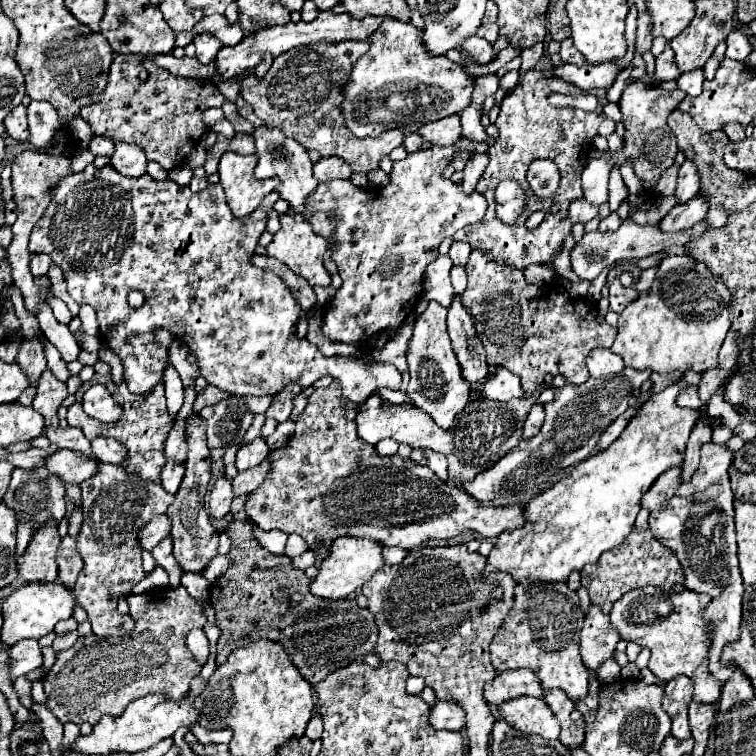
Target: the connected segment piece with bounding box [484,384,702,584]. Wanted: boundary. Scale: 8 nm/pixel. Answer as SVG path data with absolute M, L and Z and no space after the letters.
M672 384L664 388L660 394L652 396L628 422L620 438L602 452L594 452L590 458L580 462L568 478L564 476L544 494L536 496L526 504L526 524L520 530L502 532L488 556L488 564L484 568L484 576L490 572L508 572L516 582L566 582L572 570L582 570L586 564L592 564L606 550L620 546L626 536L632 532L634 518L640 510L642 494L652 486L652 482L664 474L664 470L676 468L682 464L682 452L688 442L688 436L696 422L702 420L700 410L680 408L676 404L680 386Z

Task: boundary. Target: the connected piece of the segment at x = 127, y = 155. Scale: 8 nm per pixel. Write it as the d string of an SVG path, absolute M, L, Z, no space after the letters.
M116 144L116 152L110 156L110 166L124 176L146 174L146 162L146 154L134 144Z

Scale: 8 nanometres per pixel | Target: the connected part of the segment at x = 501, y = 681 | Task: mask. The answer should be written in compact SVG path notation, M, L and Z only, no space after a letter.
M506 670L484 686L484 698L488 704L502 704L520 696L540 696L540 678L532 670Z

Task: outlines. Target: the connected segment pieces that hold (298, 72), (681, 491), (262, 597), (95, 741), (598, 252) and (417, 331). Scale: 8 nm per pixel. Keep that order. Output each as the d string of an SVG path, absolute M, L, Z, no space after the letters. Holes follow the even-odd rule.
M352 40L318 42L312 46L304 46L304 50L292 48L274 60L272 68L268 70L268 74L262 80L258 80L254 76L244 78L240 94L250 102L250 106L254 108L256 114L266 112L266 126L268 128L282 128L288 138L296 138L296 142L306 146L308 152L318 152L324 158L326 156L338 156L352 166L352 172L364 172L366 174L370 170L376 170L380 158L388 156L396 146L400 146L402 138L404 138L402 130L384 130L378 138L356 138L354 134L350 134L344 128L344 118L338 110L338 104L342 102L342 86L344 86L344 80L350 72L352 62L356 62L362 54L366 54L368 48L370 48L368 40L362 40L362 42L352 42Z
M710 442L702 450L700 466L692 480L678 488L670 502L650 514L650 530L656 540L668 546L680 560L684 572L684 586L694 592L710 594L710 608L702 610L706 630L710 630L710 674L726 682L736 666L724 666L720 660L726 642L732 642L740 634L742 620L742 594L744 582L740 578L736 556L736 532L734 532L734 494L730 488L728 468L732 464L732 452L726 446Z
M234 520L226 526L226 534L232 540L232 548L228 552L228 558L232 560L230 568L212 582L210 586L210 606L216 610L216 624L220 628L220 640L216 650L216 664L224 664L228 654L236 648L242 648L254 640L268 638L274 642L280 642L284 650L288 652L294 666L298 666L300 674L310 682L316 684L324 680L328 674L332 674L338 668L344 668L352 662L360 662L366 654L374 650L378 626L368 608L360 608L354 600L340 598L340 600L322 600L310 594L308 582L310 578L302 572L290 566L288 556L276 556L270 554L260 546L260 542L254 538L254 524L248 520ZM236 622L260 622L260 626L236 626Z
M148 694L146 698L134 700L126 706L122 716L104 716L98 724L92 726L90 734L80 734L72 750L78 750L82 754L112 754L112 752L140 752L154 744L158 744L162 738L172 736L180 726L192 726L198 720L198 712L194 710L192 702L170 702L162 694Z
M722 206L712 208L704 220L700 220L694 228L686 230L686 232L676 232L676 234L664 234L658 230L658 226L640 226L632 220L626 220L616 232L590 232L584 234L582 240L574 246L574 250L570 252L570 260L572 260L572 270L582 278L582 280L594 280L606 266L610 266L616 260L626 260L626 258L644 258L650 256L654 252L664 250L666 246L682 246L688 240L698 238L706 228L722 228L726 224L728 214L724 214Z
M430 300L428 308L418 316L406 358L410 368L410 384L406 396L410 398L410 402L430 414L438 426L452 426L456 414L468 404L470 384L462 376L462 368L456 360L446 332L446 308L436 300Z

